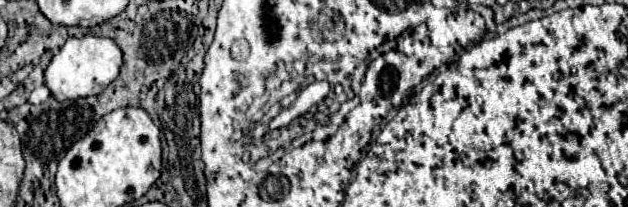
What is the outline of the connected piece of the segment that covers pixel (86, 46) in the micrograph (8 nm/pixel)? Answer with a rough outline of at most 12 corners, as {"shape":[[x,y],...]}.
{"shape":[[68,38],[44,70],[58,102],[100,94],[116,80],[114,40]]}

